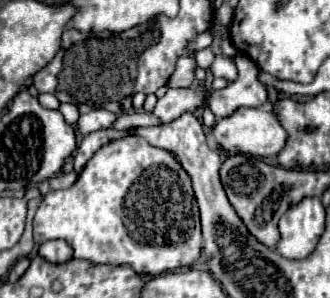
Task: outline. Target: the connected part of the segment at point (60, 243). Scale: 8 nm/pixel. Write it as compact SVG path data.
M52 239L40 245L40 255L50 263L64 263L74 257L72 247L64 239Z

